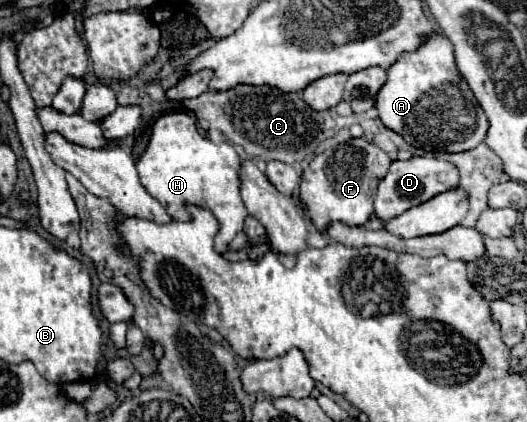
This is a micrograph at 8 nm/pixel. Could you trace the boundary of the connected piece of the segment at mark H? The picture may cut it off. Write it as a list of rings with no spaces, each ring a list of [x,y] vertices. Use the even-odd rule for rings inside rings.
[[[177,111],[177,113],[165,113],[161,115],[155,125],[153,125],[153,137],[149,139],[147,151],[139,157],[137,161],[137,171],[143,187],[161,203],[165,205],[167,213],[175,221],[191,221],[191,215],[187,211],[189,205],[209,209],[215,219],[219,221],[219,237],[215,237],[215,251],[225,253],[233,237],[243,229],[247,211],[239,195],[239,169],[241,169],[241,155],[231,143],[219,143],[215,145],[213,141],[201,137],[195,129],[195,117],[191,117],[187,111]]]

